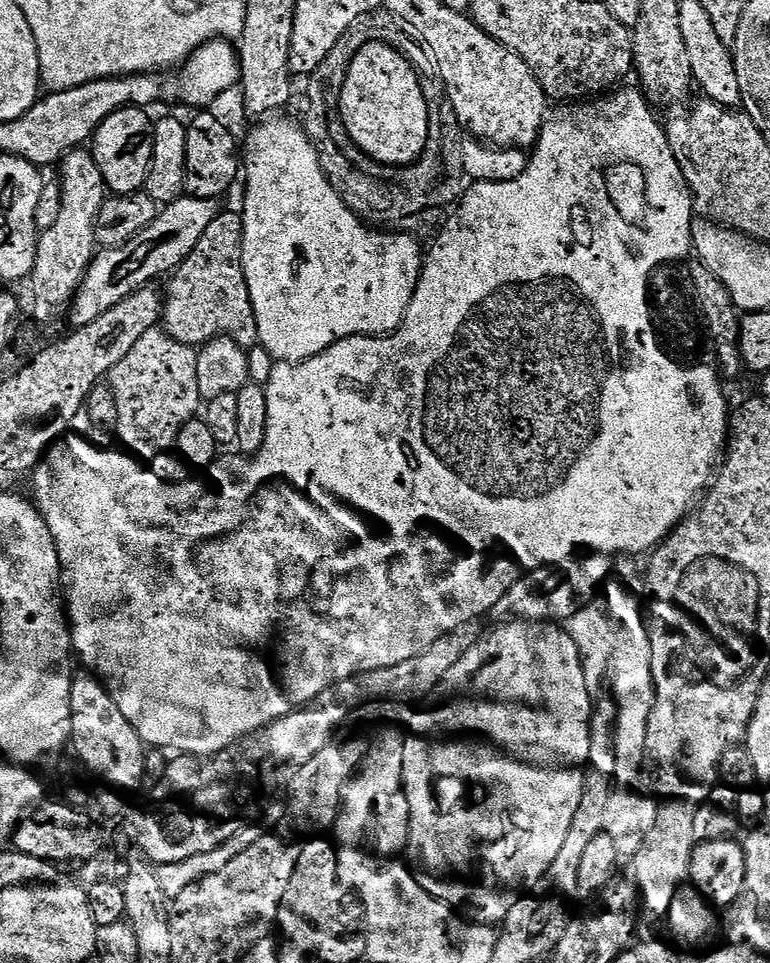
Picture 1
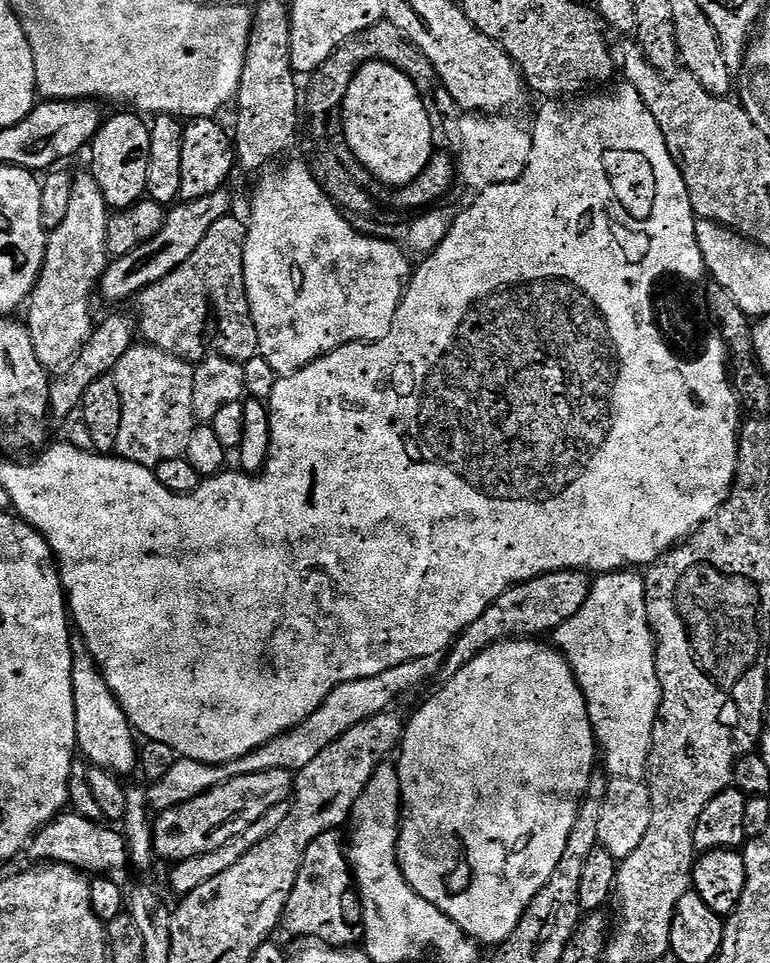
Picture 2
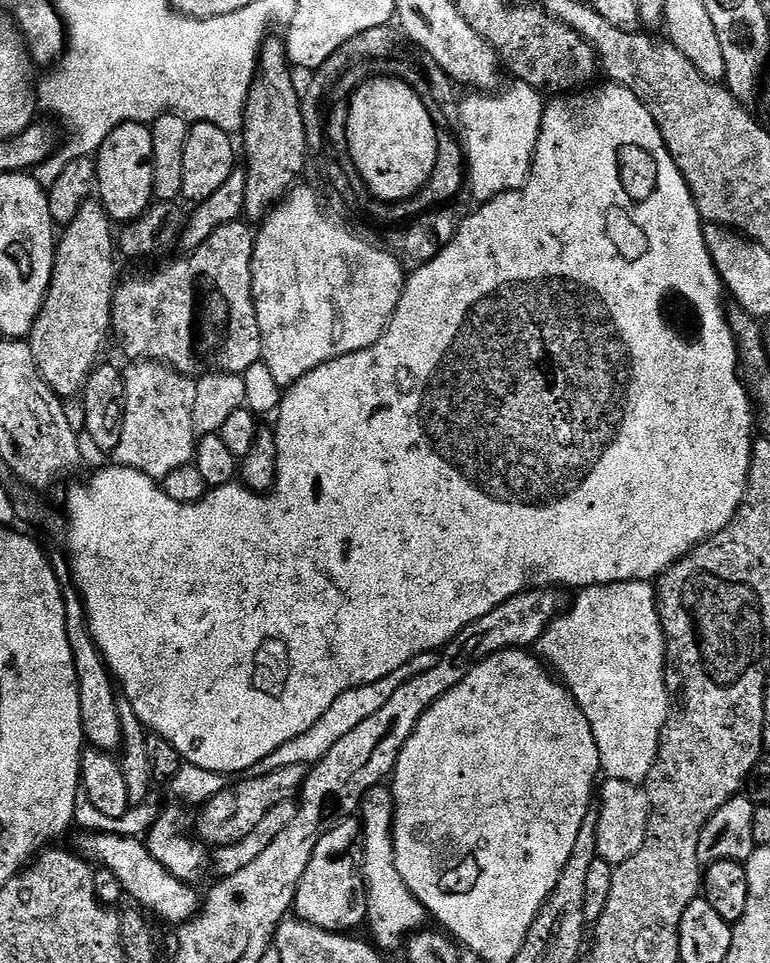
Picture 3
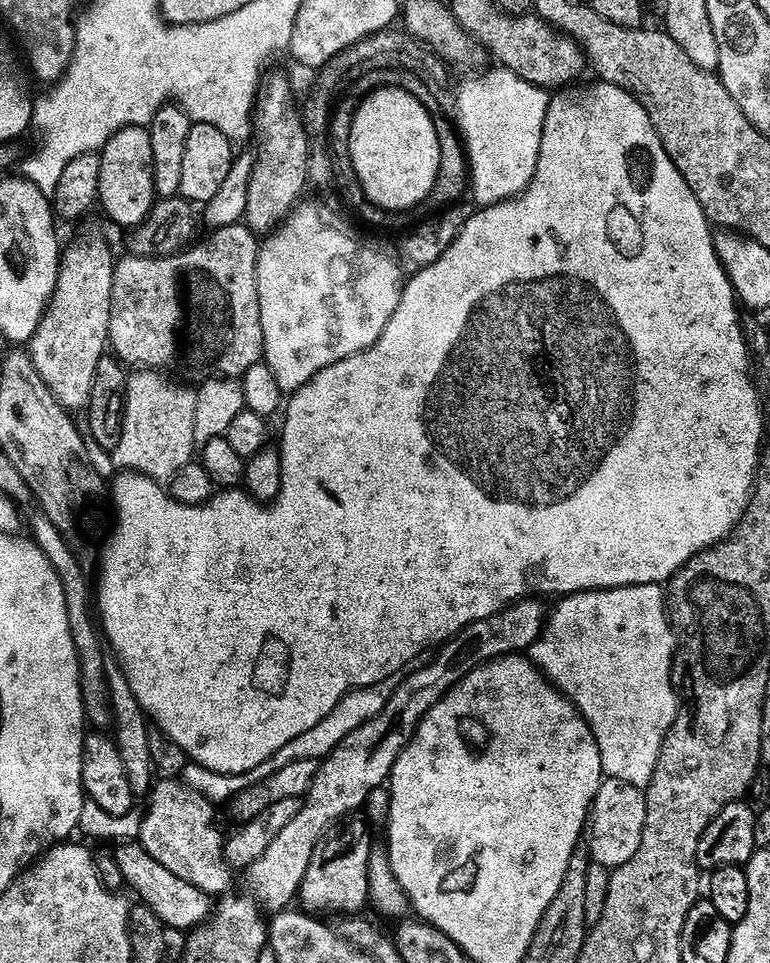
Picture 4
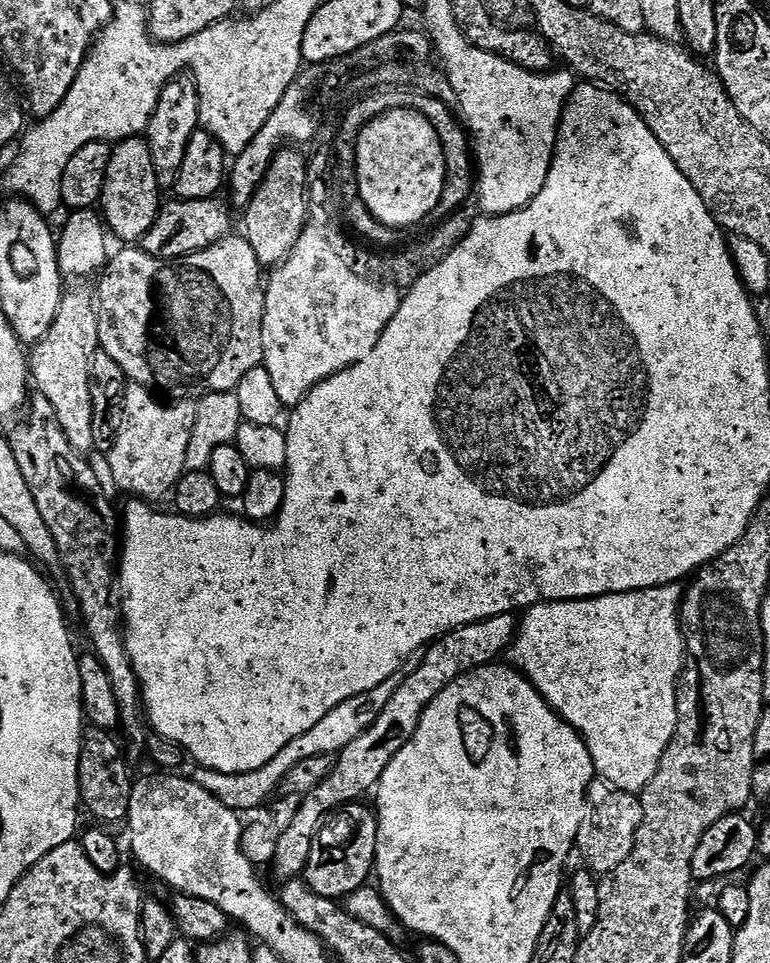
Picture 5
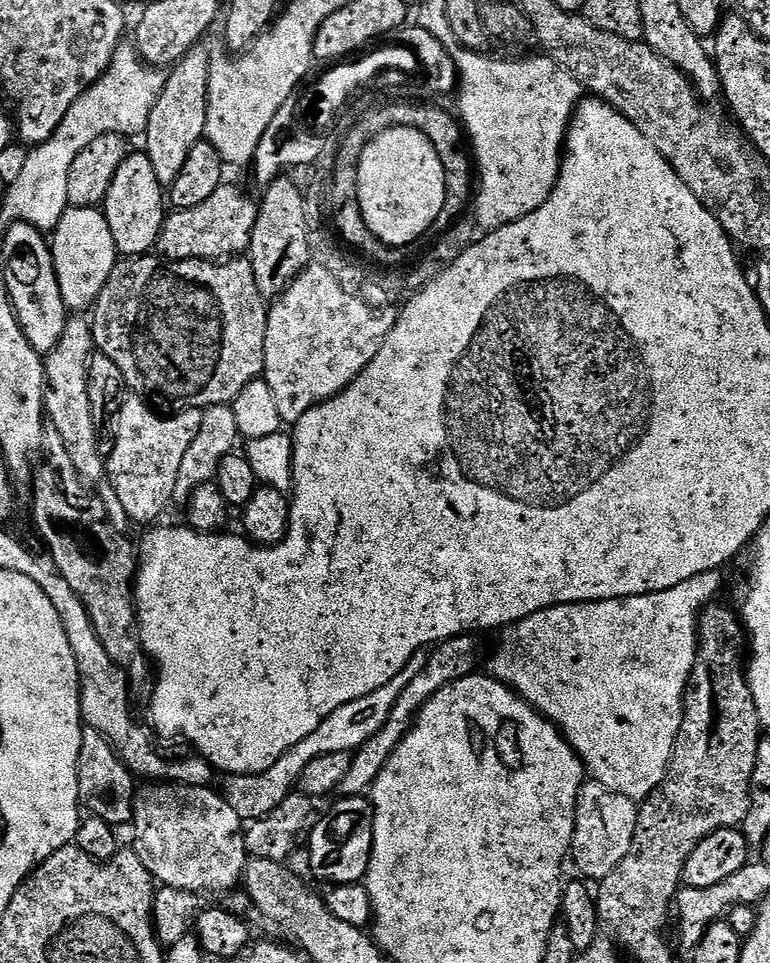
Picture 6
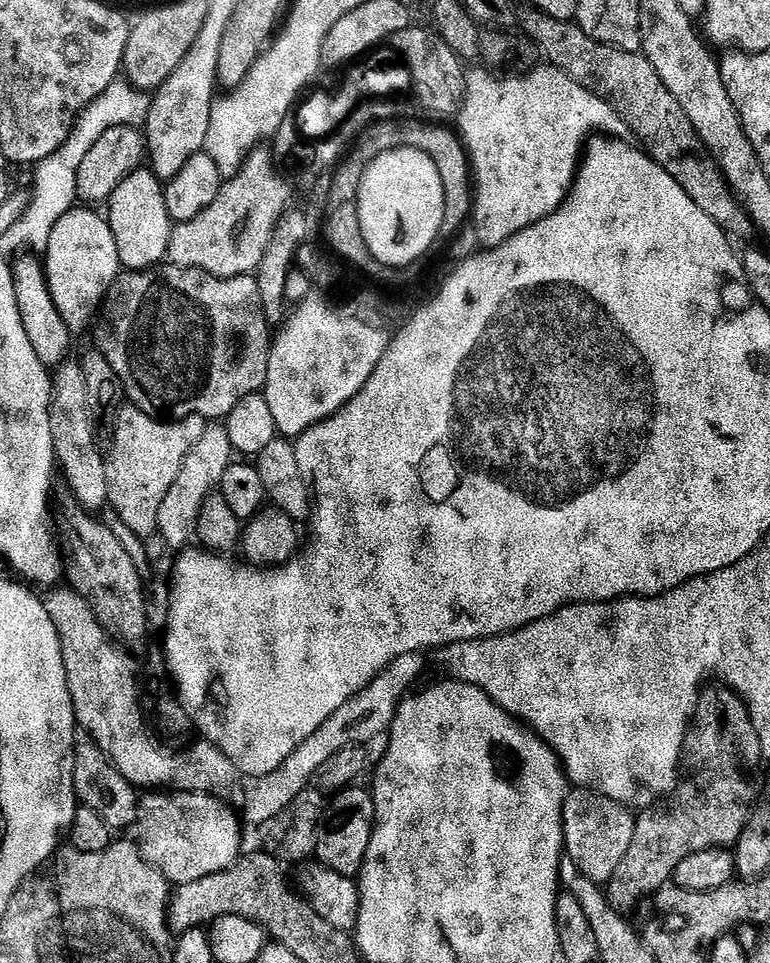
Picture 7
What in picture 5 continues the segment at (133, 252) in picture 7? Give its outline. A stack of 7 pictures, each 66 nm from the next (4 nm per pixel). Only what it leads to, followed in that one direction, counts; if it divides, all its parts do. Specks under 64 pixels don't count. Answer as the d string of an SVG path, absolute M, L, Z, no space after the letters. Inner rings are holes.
M129 138L119 141L112 148L110 162L106 168L104 193L100 196L102 220L107 231L125 245L132 246L143 241L146 230L154 226L154 218L162 207L162 189L156 177L154 158L150 154L147 139Z

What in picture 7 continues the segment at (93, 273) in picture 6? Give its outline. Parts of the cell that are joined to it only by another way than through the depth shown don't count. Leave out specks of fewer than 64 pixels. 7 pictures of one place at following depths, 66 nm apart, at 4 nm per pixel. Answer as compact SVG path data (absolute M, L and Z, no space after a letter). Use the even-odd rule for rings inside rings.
M84 206L79 208L68 211L55 223L54 231L50 234L50 242L44 249L44 265L51 298L62 315L64 325L69 331L77 333L91 327L99 313L104 297L107 296L109 287L119 276L122 268L118 258L117 243L107 219L101 213L100 215L94 213L97 211L93 209Z

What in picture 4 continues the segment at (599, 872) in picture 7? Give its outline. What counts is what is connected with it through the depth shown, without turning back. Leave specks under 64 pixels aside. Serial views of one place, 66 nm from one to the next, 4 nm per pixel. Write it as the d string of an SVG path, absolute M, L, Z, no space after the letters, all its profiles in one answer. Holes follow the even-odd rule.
M605 779L588 811L586 825L586 852L593 865L615 870L638 854L638 846L642 846L642 830L646 826L647 801L647 795L641 789L621 780Z

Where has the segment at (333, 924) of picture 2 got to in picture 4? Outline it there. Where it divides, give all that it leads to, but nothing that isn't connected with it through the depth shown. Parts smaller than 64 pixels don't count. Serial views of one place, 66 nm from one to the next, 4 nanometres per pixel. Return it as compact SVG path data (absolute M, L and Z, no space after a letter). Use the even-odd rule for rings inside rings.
M353 814L343 821L340 833L329 835L317 847L314 858L310 862L310 870L306 870L306 878L302 878L302 886L298 897L299 903L304 903L305 909L311 913L322 914L320 912L348 912L344 914L356 914L360 907L370 900L370 869L373 867L372 861L372 832L368 829L368 824L363 820L363 815Z

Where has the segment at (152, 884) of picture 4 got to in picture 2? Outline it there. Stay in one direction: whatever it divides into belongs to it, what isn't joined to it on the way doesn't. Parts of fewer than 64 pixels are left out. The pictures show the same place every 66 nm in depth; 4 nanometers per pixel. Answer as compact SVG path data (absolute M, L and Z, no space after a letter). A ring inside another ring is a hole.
M73 810L51 820L45 828L41 828L30 841L30 853L33 861L51 862L53 864L69 864L85 874L111 874L116 878L124 878L130 872L127 842L123 831L116 832L107 823L92 821L79 816Z

